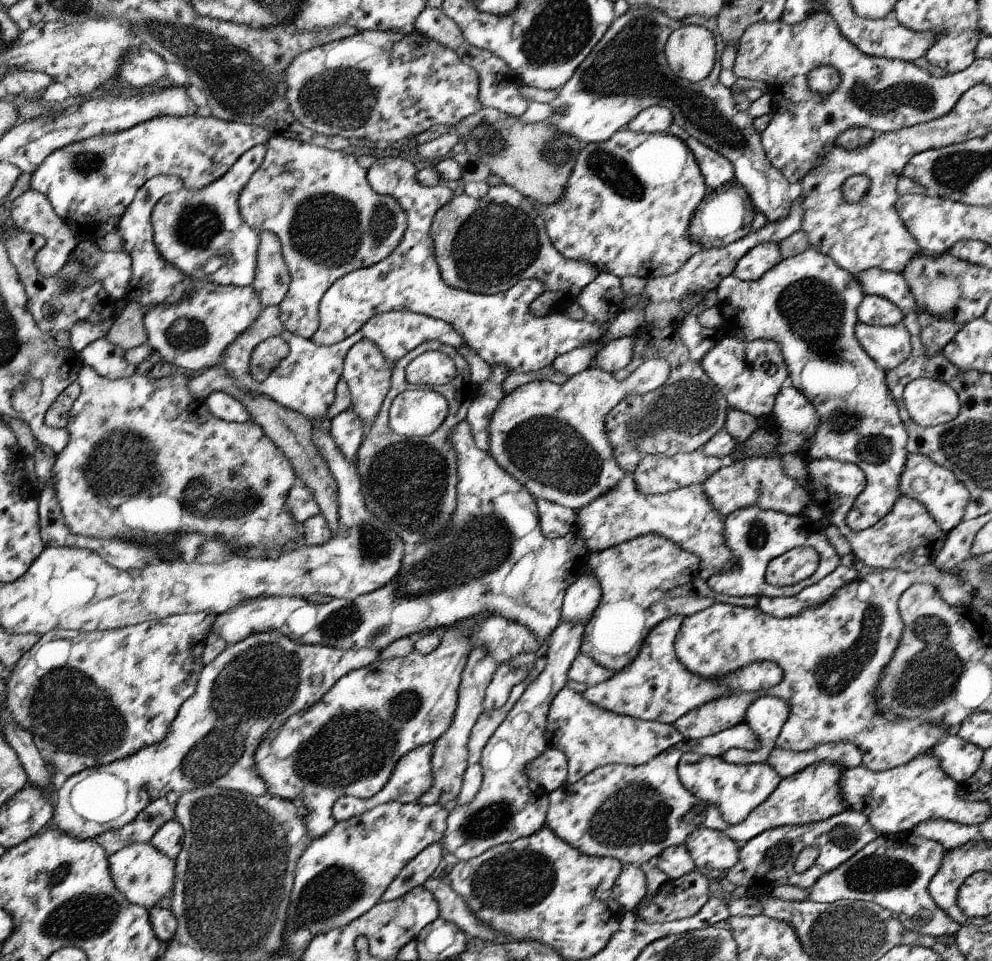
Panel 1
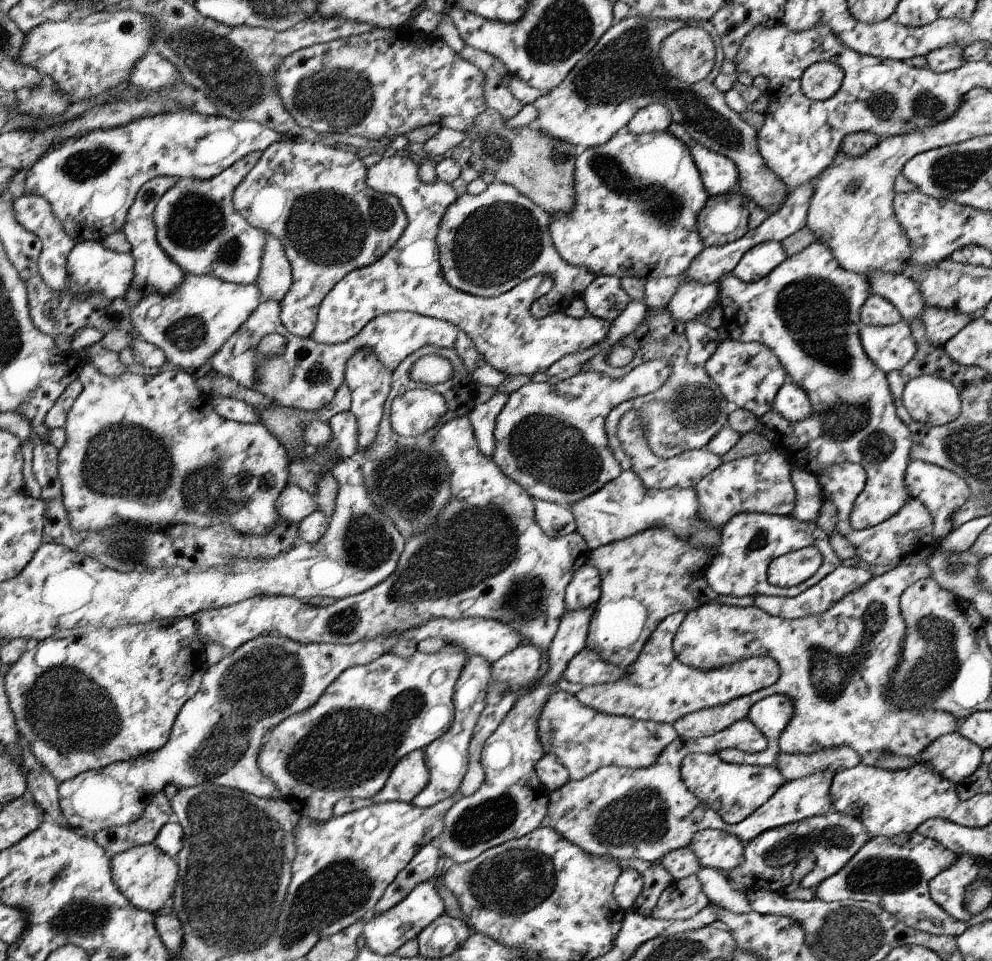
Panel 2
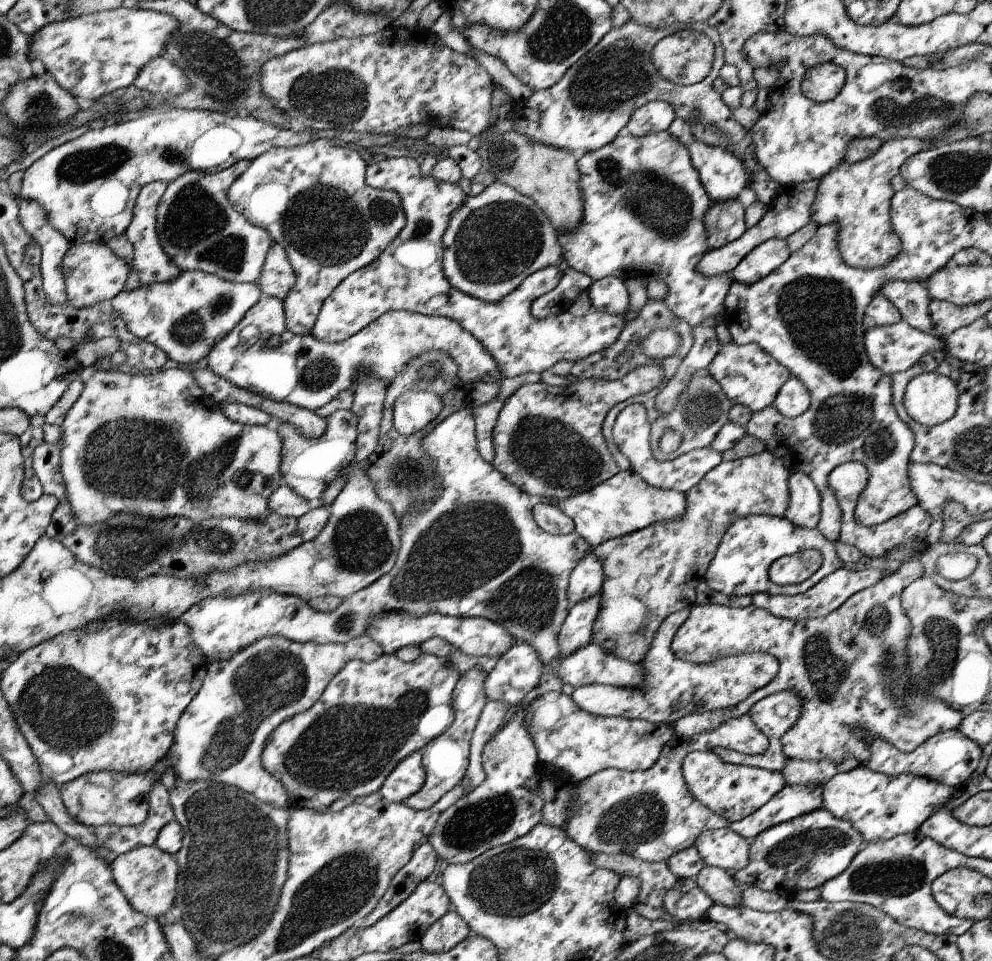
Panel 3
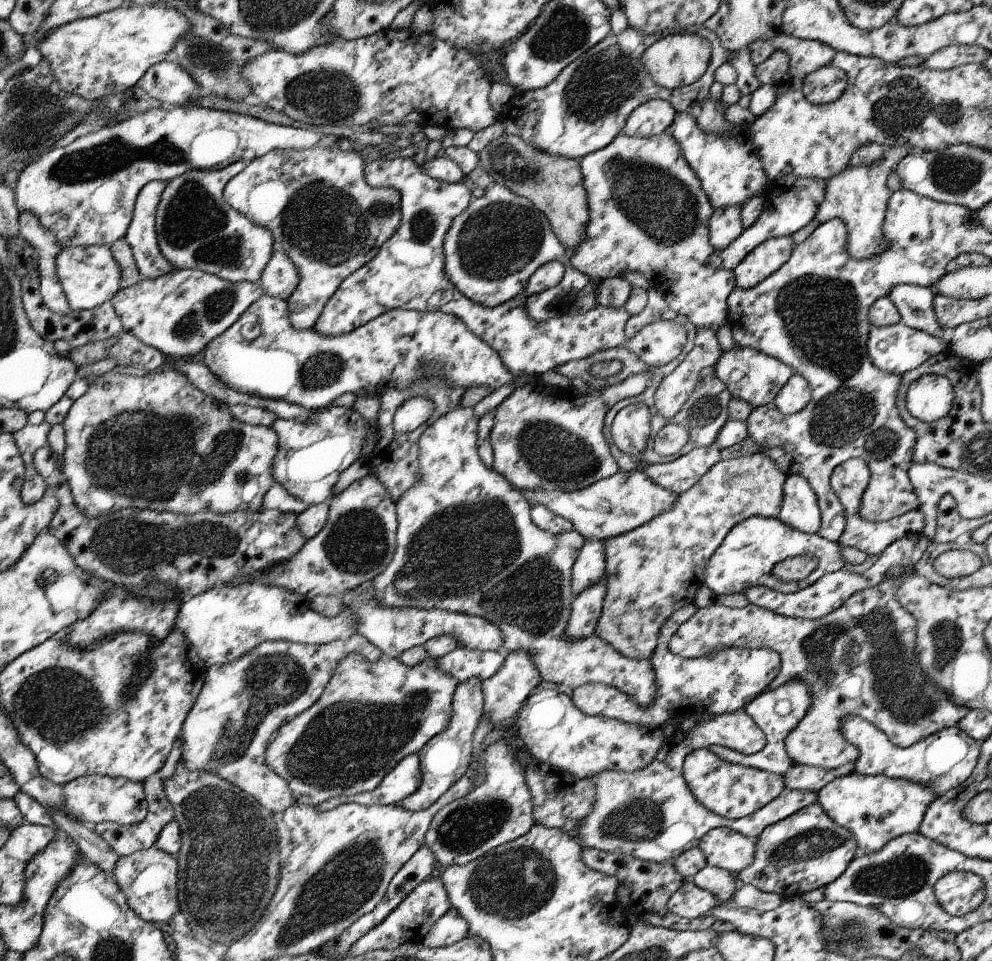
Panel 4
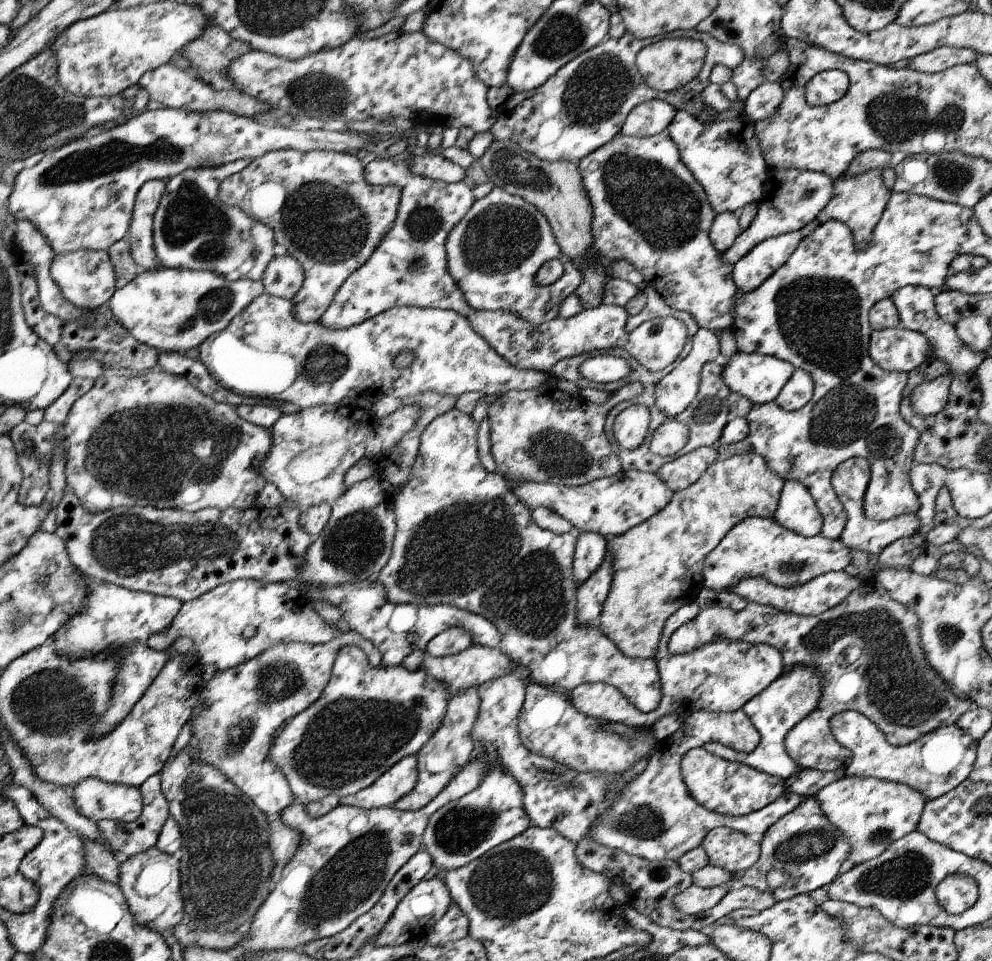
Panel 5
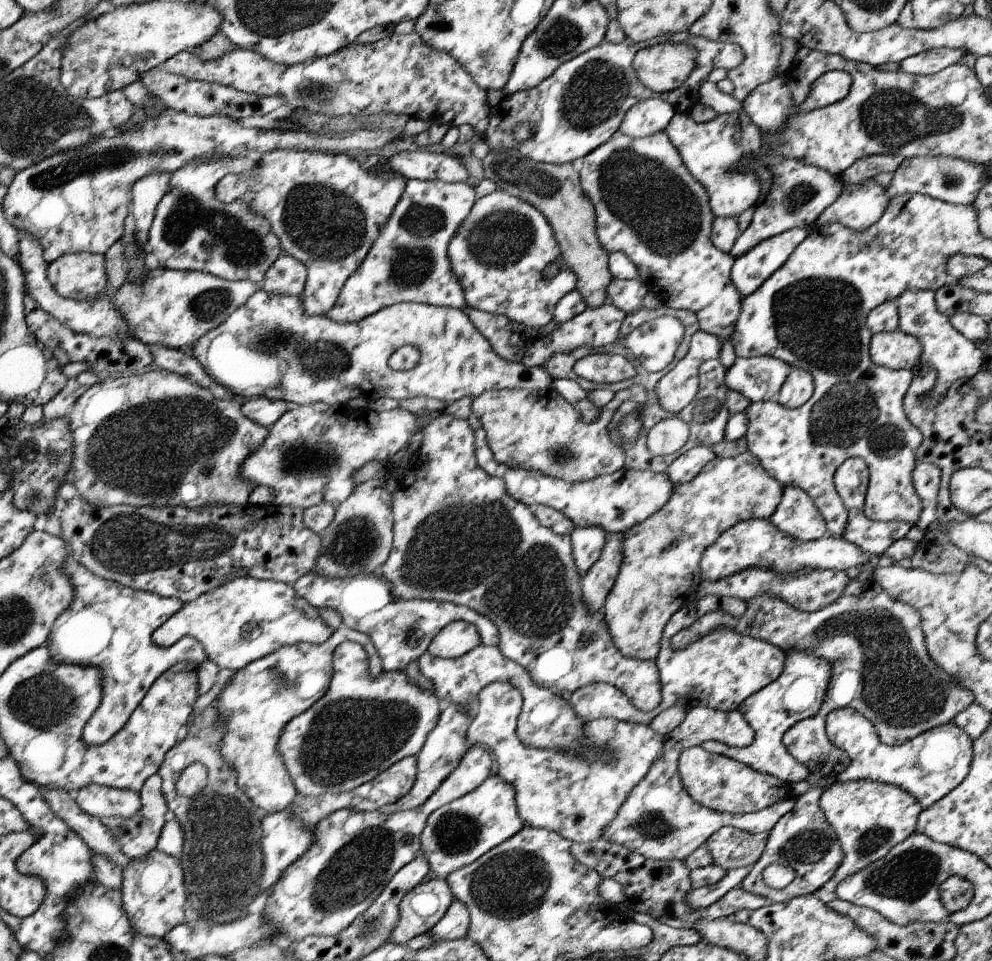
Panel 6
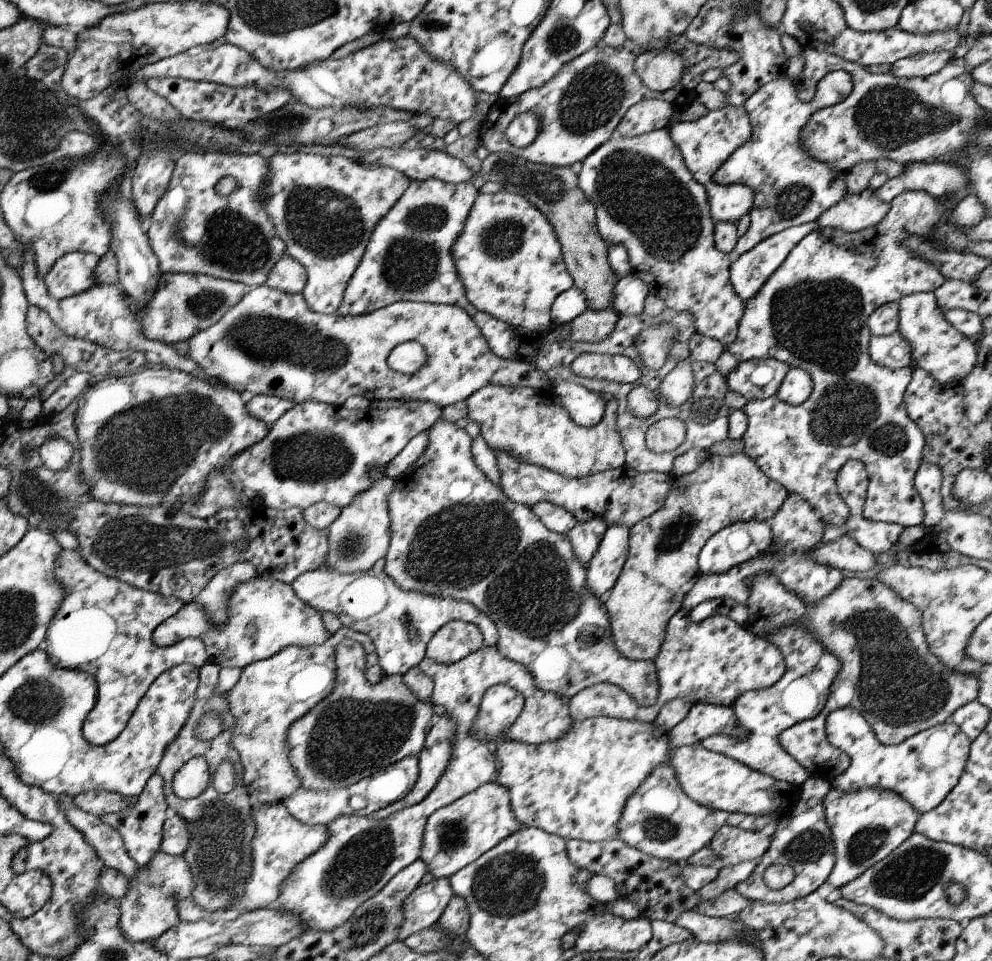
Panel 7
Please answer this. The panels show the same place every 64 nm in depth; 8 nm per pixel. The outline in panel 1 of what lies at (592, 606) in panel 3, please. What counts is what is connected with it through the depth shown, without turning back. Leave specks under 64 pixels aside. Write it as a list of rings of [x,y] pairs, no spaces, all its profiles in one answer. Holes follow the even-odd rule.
[[[560,622],[556,630],[549,636],[546,641],[547,652],[544,666],[529,681],[529,686],[518,698],[512,710],[508,712],[506,720],[496,728],[496,732],[490,736],[490,740],[486,742],[486,746],[482,750],[480,766],[483,769],[483,780],[478,794],[474,796],[474,800],[470,800],[470,804],[460,806],[460,804],[454,803],[450,807],[446,818],[446,831],[441,839],[445,853],[454,855],[460,861],[468,861],[494,846],[515,842],[520,838],[531,836],[545,827],[545,817],[549,808],[549,793],[534,780],[526,778],[526,772],[528,772],[526,768],[532,760],[542,756],[542,752],[548,748],[544,738],[548,708],[550,708],[554,696],[562,688],[565,688],[565,684],[569,680],[568,672],[574,658],[580,653],[585,628],[586,624],[582,624],[582,622]]]

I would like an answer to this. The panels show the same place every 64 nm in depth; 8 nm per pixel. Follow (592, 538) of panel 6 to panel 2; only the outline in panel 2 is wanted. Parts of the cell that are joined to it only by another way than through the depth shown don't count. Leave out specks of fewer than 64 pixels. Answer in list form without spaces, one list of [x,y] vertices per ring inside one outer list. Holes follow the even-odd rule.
[[[589,563],[580,566],[565,589],[566,611],[595,606],[601,596],[600,572]]]

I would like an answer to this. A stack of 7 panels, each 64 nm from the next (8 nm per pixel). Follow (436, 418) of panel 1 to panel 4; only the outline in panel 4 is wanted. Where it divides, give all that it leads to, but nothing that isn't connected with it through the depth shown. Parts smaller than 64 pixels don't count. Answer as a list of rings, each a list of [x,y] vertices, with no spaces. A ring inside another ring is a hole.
[[[414,396],[404,400],[393,417],[393,430],[396,434],[416,434],[429,421],[434,412],[434,404],[424,396]]]

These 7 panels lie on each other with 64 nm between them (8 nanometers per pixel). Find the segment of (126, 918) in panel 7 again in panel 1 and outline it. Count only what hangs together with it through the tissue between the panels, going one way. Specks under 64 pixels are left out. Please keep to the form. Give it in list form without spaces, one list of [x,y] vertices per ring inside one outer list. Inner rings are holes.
[[[136,843],[126,846],[110,856],[111,875],[115,886],[119,888],[131,903],[147,908],[149,911],[158,904],[164,895],[172,891],[176,882],[176,864],[167,855],[156,850],[151,843]]]

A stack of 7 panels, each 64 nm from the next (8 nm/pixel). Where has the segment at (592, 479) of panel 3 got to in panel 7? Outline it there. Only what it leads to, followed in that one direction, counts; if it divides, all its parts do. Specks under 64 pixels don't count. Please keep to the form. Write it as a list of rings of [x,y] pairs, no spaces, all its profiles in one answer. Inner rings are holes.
[[[488,385],[467,399],[468,418],[480,423],[482,436],[494,451],[503,451],[526,463],[538,465],[569,479],[579,479],[625,464],[625,450],[616,430],[619,400],[611,399],[599,423],[585,427],[574,422],[552,386],[521,389]]]

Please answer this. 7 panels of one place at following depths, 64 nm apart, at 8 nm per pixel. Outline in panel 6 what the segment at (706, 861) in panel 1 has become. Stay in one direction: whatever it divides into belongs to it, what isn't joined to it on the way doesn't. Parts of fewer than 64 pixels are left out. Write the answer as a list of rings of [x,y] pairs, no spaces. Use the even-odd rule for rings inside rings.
[[[726,826],[714,832],[705,846],[712,854],[713,865],[719,865],[726,872],[756,863],[764,853],[768,836],[768,831],[750,833]]]

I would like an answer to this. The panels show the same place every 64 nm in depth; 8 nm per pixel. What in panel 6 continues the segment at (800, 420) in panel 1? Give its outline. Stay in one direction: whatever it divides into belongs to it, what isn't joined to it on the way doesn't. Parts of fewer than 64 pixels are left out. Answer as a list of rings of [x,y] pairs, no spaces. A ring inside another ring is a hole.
[[[793,367],[775,400],[787,408],[799,408],[808,402],[813,393],[812,374],[805,369]]]

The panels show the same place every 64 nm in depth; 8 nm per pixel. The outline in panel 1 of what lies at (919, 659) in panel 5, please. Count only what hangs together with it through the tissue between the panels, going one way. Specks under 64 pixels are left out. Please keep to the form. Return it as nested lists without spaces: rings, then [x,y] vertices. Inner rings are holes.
[[[931,563],[910,570],[910,572],[889,569],[884,572],[864,574],[856,578],[854,582],[842,586],[824,604],[808,608],[792,618],[778,619],[765,614],[757,606],[738,607],[727,603],[715,603],[710,608],[704,608],[702,612],[684,617],[680,631],[674,640],[674,650],[678,661],[692,674],[702,676],[706,680],[714,680],[714,678],[722,678],[724,674],[728,676],[732,672],[738,672],[752,662],[763,662],[764,660],[778,664],[783,674],[780,683],[768,688],[767,691],[746,691],[736,692],[736,694],[730,692],[728,696],[722,694],[720,698],[706,702],[704,706],[676,720],[674,728],[685,739],[700,739],[716,735],[741,724],[746,710],[753,702],[762,696],[769,695],[782,698],[790,706],[790,716],[776,742],[779,748],[792,752],[804,752],[814,750],[824,744],[852,742],[862,754],[861,766],[872,772],[891,770],[896,766],[911,762],[935,746],[940,738],[946,737],[946,728],[932,724],[932,722],[920,722],[918,718],[900,718],[896,714],[883,711],[877,700],[877,686],[886,664],[892,662],[892,656],[904,632],[904,622],[899,614],[900,596],[910,586],[920,582],[928,582],[942,590],[943,600],[946,600],[950,606],[972,605],[972,591],[967,583],[963,580],[956,580],[952,574],[938,571]]]

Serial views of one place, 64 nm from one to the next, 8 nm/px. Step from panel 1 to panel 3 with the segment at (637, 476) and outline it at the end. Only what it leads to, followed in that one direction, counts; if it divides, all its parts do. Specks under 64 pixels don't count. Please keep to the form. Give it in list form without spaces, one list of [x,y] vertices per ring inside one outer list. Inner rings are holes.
[[[629,405],[622,408],[615,424],[612,426],[612,438],[618,452],[630,462],[631,471],[638,474],[649,486],[658,489],[675,489],[688,493],[711,469],[723,462],[723,454],[705,447],[689,451],[677,458],[664,458],[658,461],[649,444],[651,427],[648,421],[647,411],[642,405]]]

